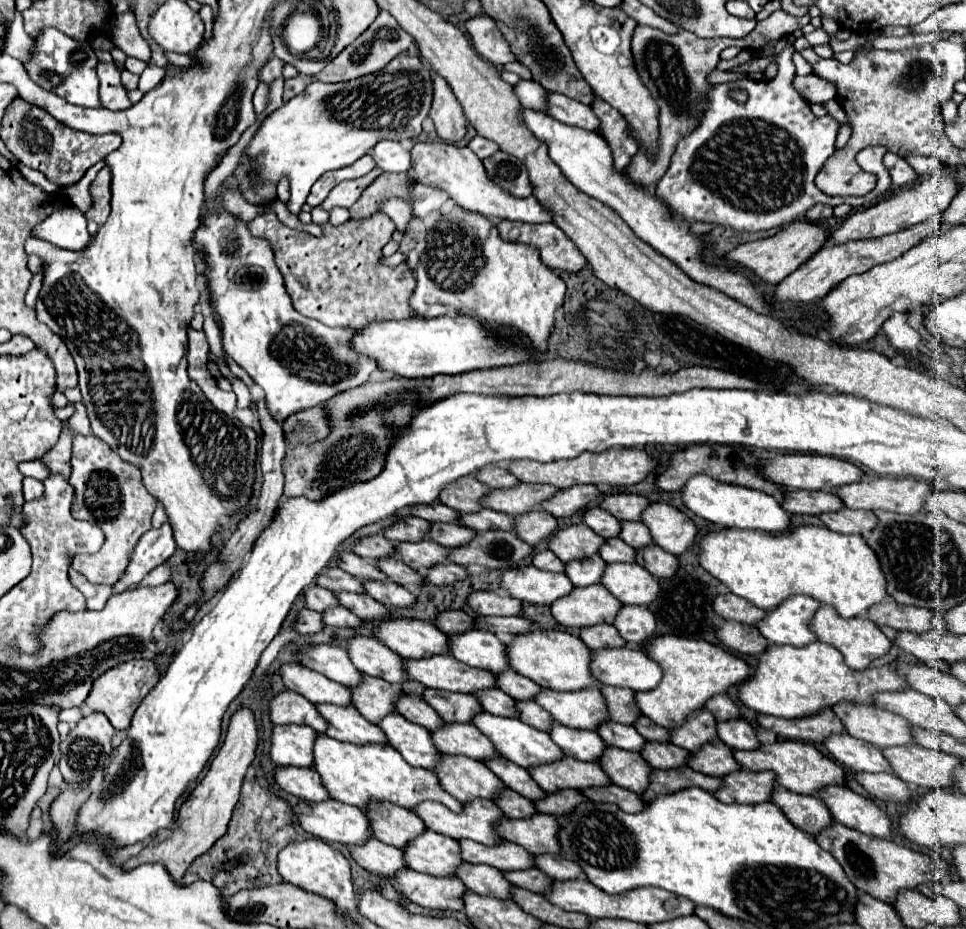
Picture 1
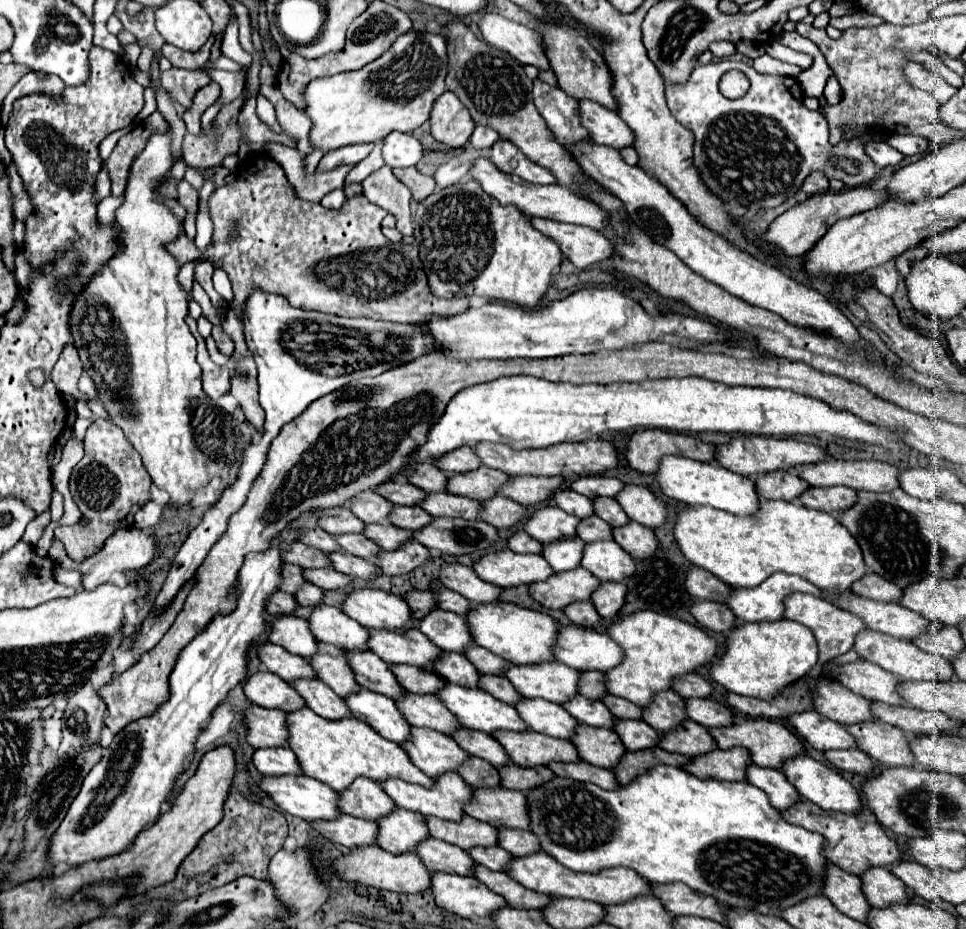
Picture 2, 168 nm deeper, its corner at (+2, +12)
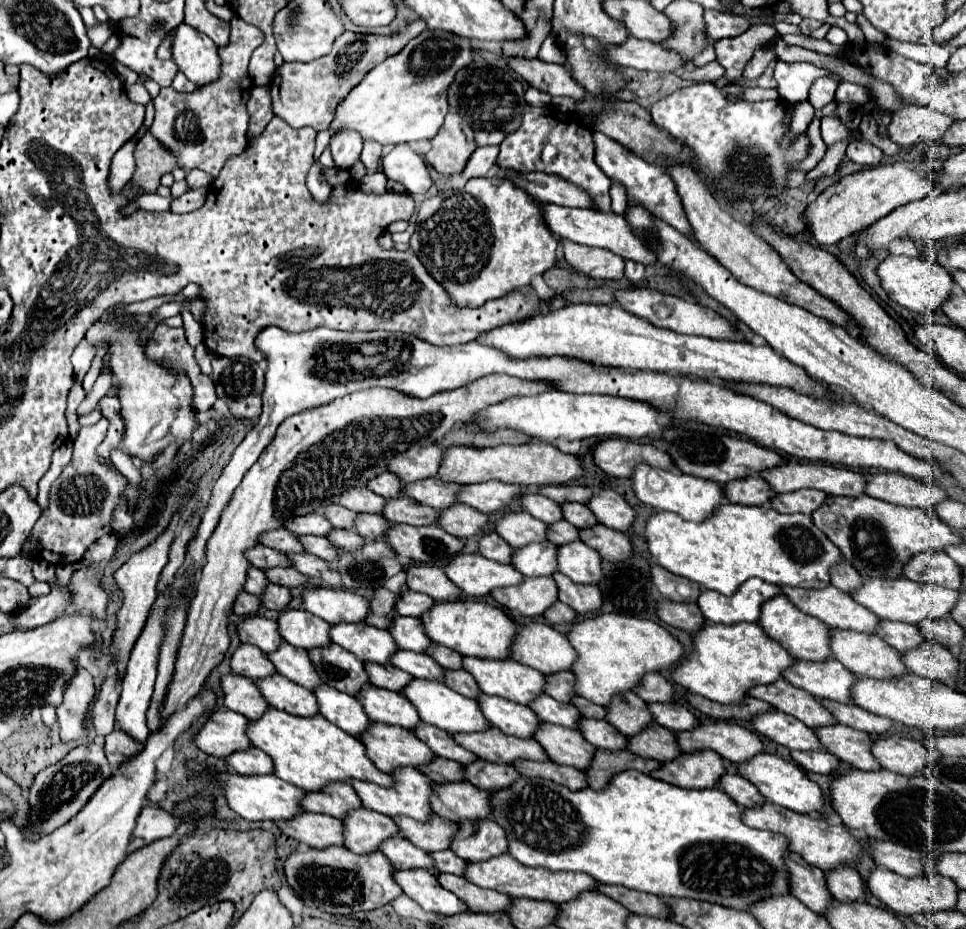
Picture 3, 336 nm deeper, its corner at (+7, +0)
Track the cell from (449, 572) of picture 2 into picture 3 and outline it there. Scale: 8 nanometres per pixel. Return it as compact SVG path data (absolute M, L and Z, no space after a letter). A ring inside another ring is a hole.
M410 566L406 570L406 586L414 592L428 594L438 602L458 600L462 594L438 566Z

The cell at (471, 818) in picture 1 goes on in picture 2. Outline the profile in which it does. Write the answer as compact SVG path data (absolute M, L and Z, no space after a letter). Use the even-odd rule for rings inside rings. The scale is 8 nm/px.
M455 772L439 776L435 780L433 788L423 788L423 786L409 784L409 782L403 782L403 780L385 780L385 784L381 784L381 786L385 788L385 792L393 798L393 802L399 808L405 808L405 810L411 810L411 812L419 812L423 816L435 816L435 818L441 818L441 820L453 820L453 822L461 822L461 818L465 816L463 806L473 800L473 792L475 792L475 788L471 784L467 784Z

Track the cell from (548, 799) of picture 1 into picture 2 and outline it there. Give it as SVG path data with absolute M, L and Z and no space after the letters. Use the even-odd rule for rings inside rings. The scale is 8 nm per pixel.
M507 764L505 768L499 768L501 784L509 790L521 790L527 792L531 788L539 788L541 784L555 778L555 774L547 766L537 768L517 768L515 764Z

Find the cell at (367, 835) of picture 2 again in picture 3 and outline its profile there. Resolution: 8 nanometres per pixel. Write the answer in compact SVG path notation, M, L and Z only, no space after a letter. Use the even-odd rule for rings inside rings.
M300 812L292 820L278 820L276 826L290 838L312 848L342 846L342 822L328 814Z

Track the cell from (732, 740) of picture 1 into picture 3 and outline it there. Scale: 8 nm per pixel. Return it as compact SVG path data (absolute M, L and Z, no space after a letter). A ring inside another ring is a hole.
M676 702L648 704L648 710L650 710L654 722L658 722L660 726L674 730L674 732L688 730L688 728L694 728L698 724L694 714L688 708L684 708L682 704L676 704Z

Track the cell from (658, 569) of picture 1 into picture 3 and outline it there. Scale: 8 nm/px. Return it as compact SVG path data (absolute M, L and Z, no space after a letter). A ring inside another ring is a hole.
M602 524L582 528L580 530L580 540L584 544L588 544L590 548L594 548L602 556L602 560L608 560L608 562L624 560L624 556L628 556L628 552L632 552L630 540L626 538L624 532L610 530Z

